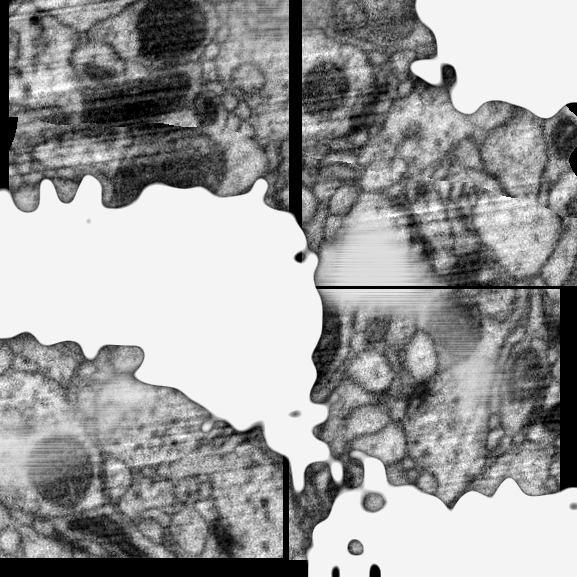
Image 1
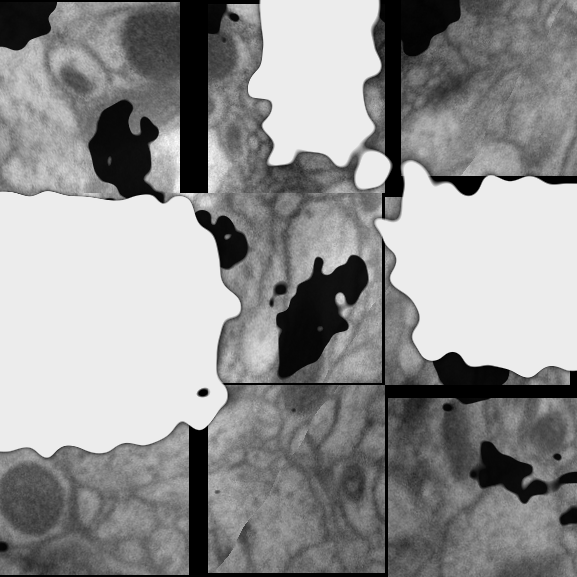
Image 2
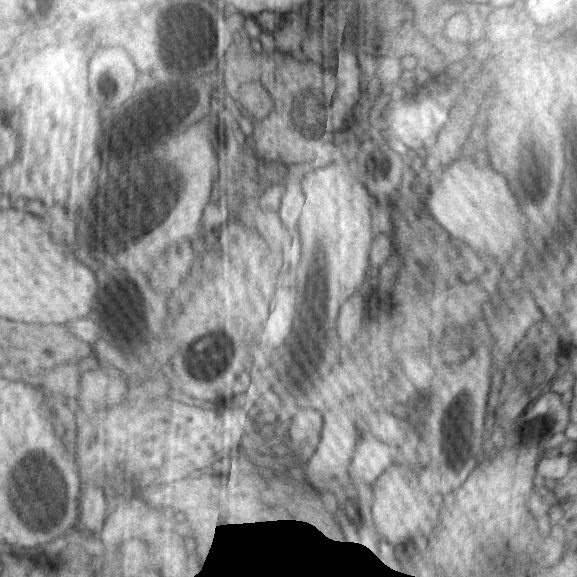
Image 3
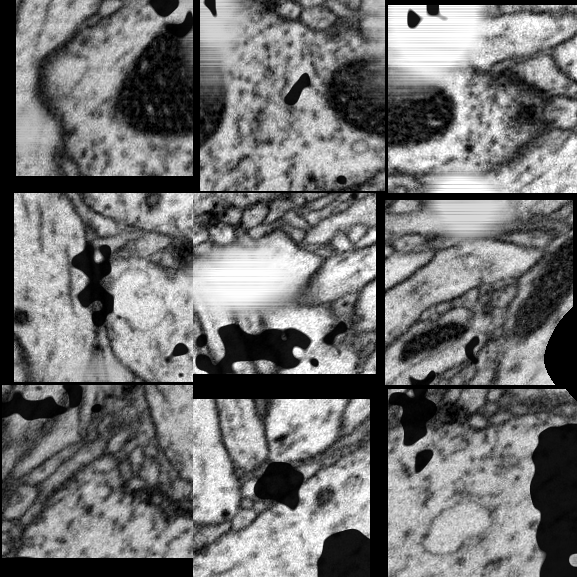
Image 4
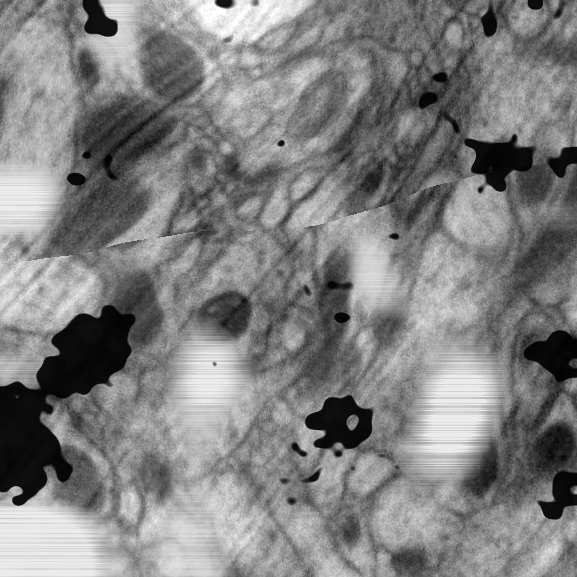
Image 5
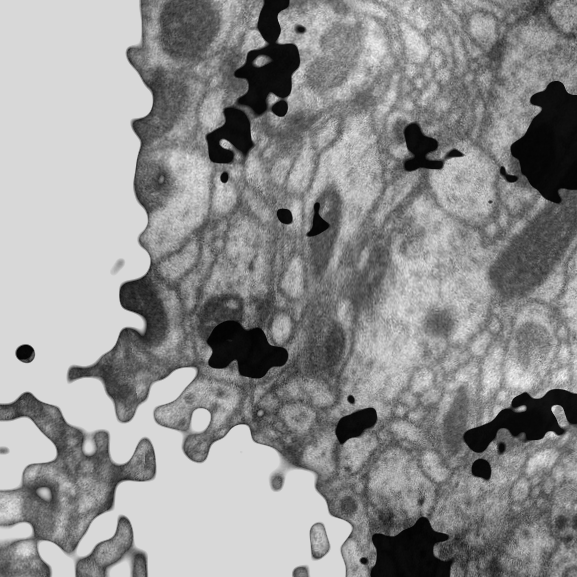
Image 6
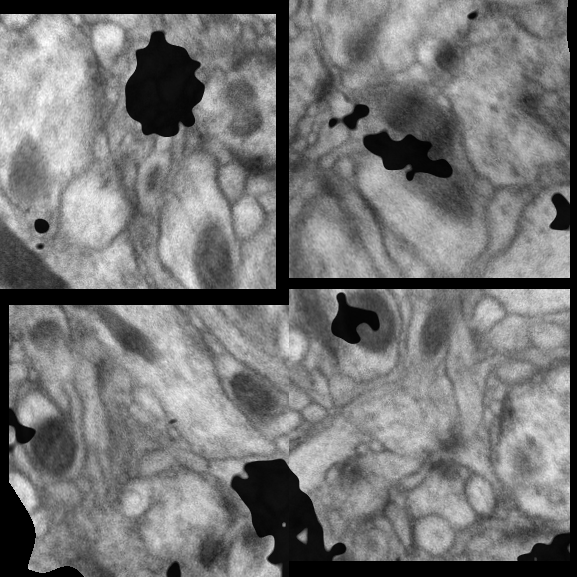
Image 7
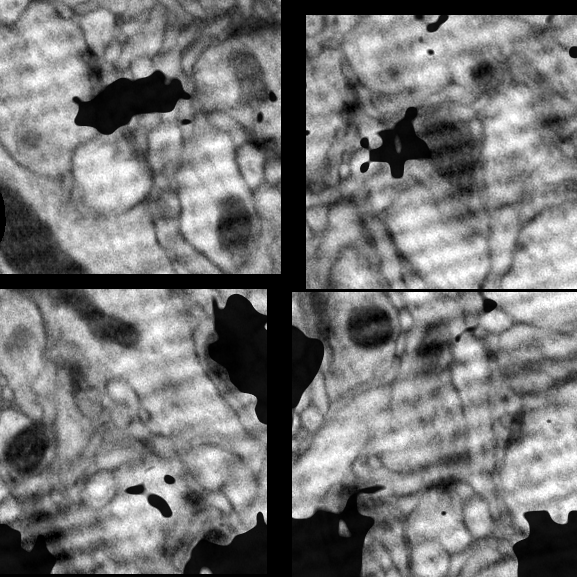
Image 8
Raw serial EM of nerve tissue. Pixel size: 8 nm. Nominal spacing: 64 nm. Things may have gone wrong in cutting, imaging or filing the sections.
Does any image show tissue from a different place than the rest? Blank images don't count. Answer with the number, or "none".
4

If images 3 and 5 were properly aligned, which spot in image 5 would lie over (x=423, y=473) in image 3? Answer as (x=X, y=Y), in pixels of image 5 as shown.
(x=435, y=489)

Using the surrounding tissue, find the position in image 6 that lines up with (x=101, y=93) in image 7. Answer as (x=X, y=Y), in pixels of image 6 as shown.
(x=481, y=79)

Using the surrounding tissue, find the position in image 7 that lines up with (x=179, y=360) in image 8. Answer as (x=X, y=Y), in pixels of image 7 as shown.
(x=205, y=391)

